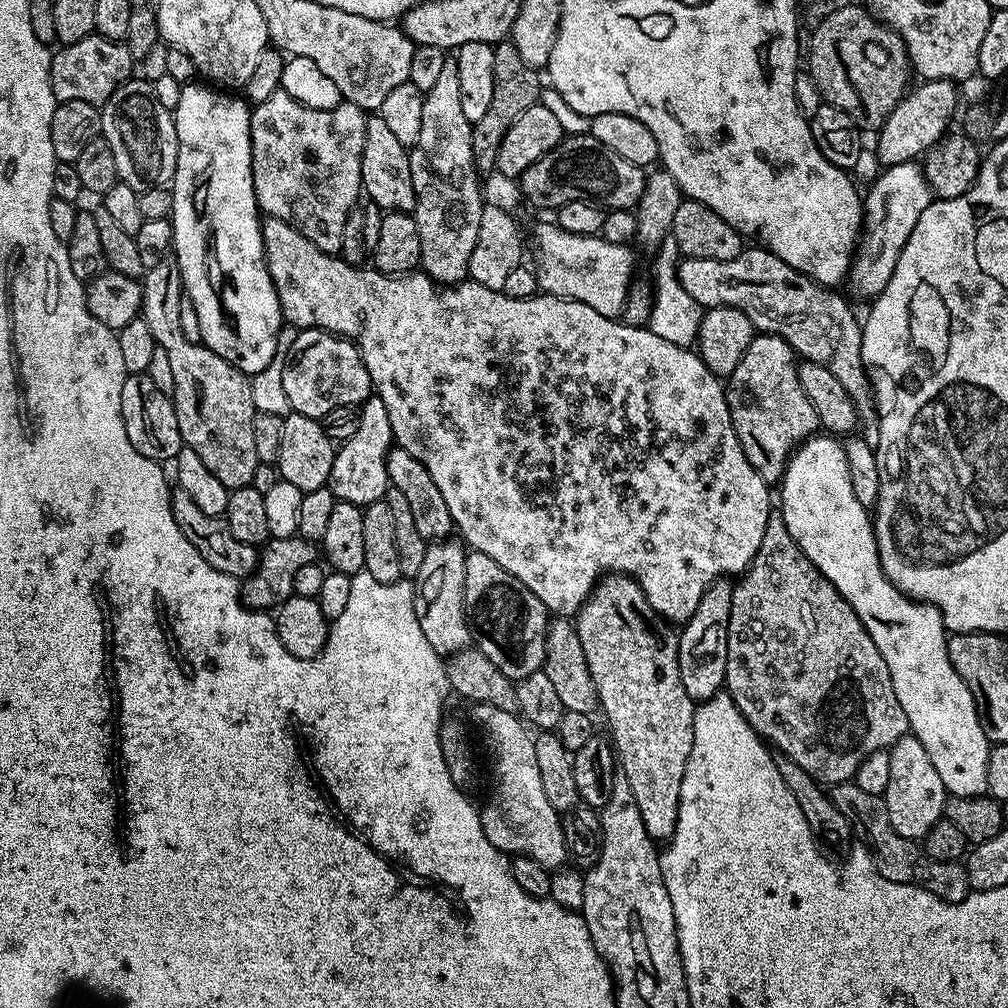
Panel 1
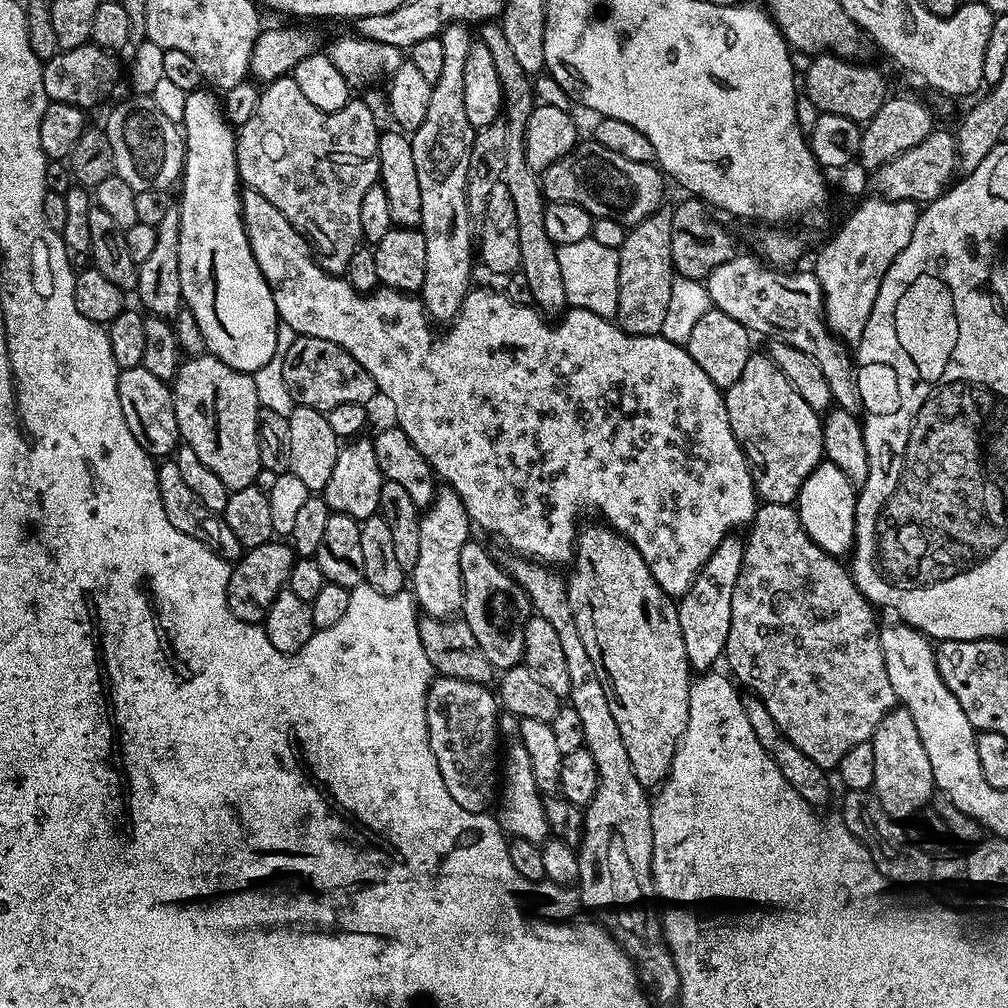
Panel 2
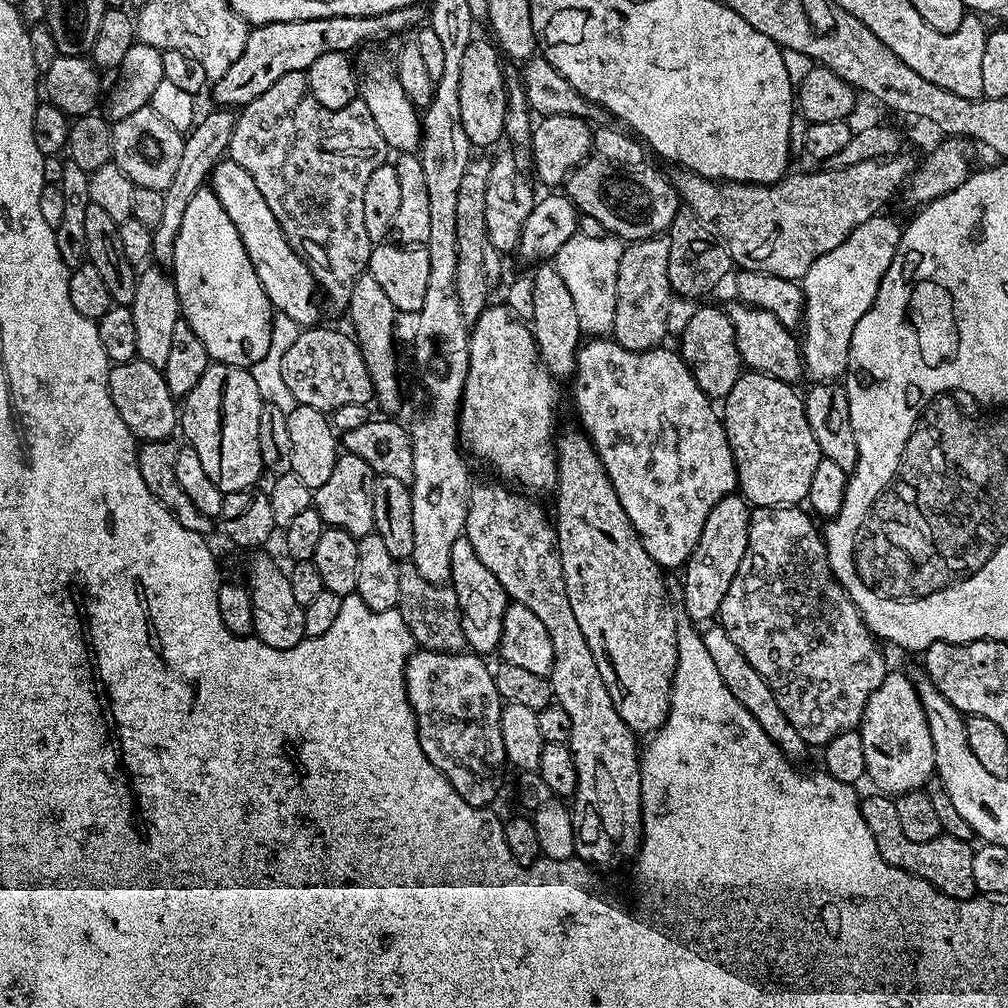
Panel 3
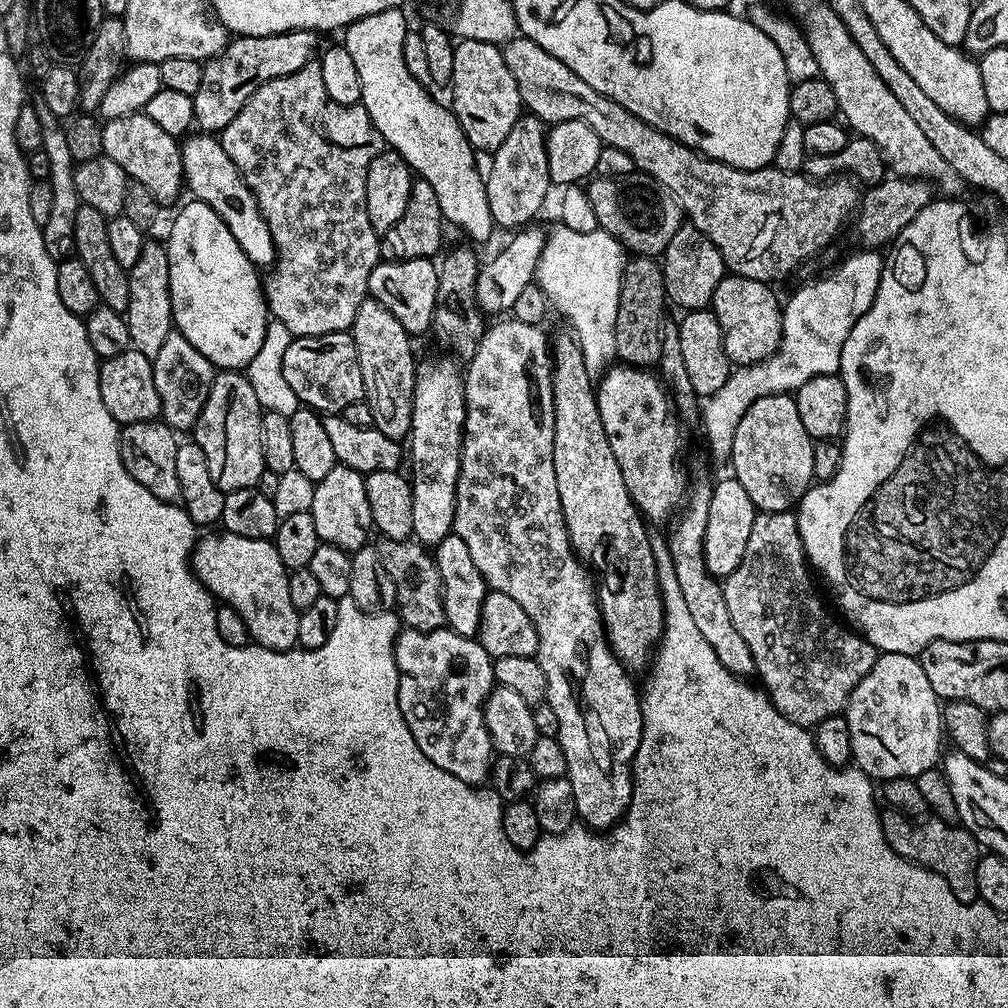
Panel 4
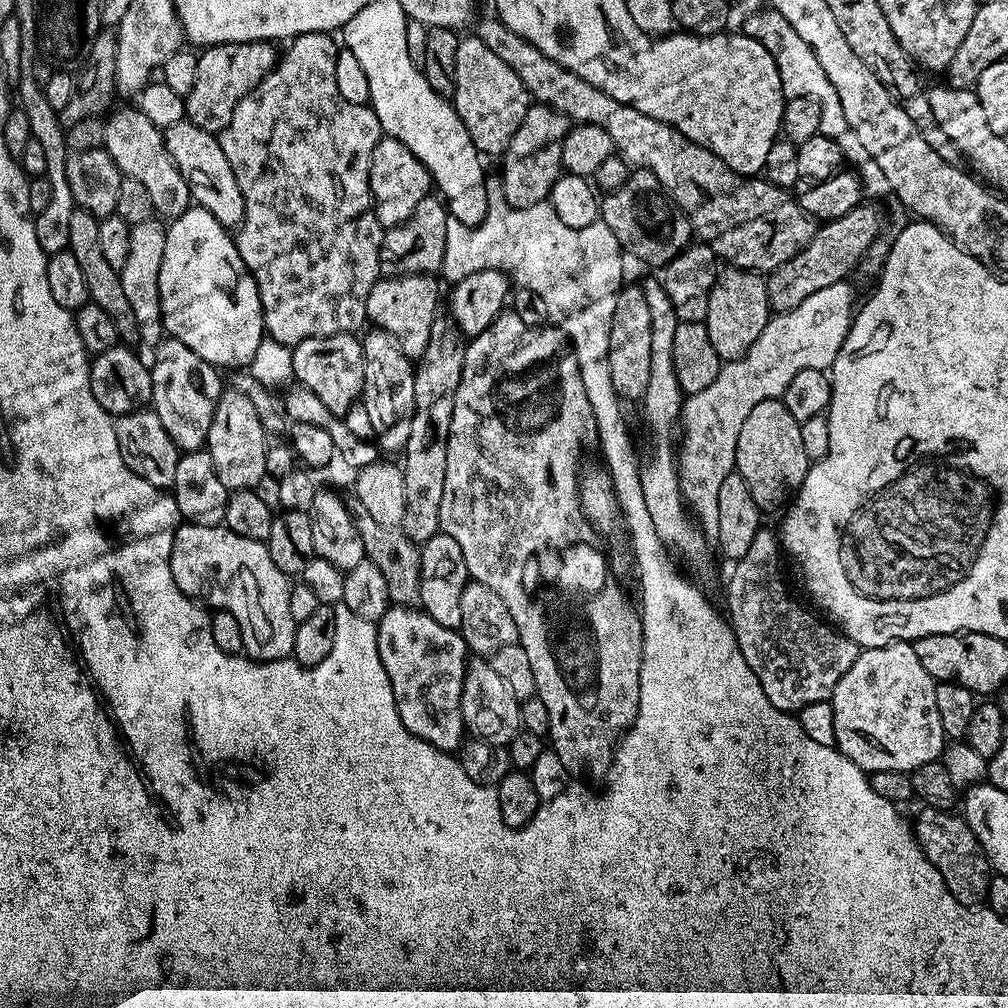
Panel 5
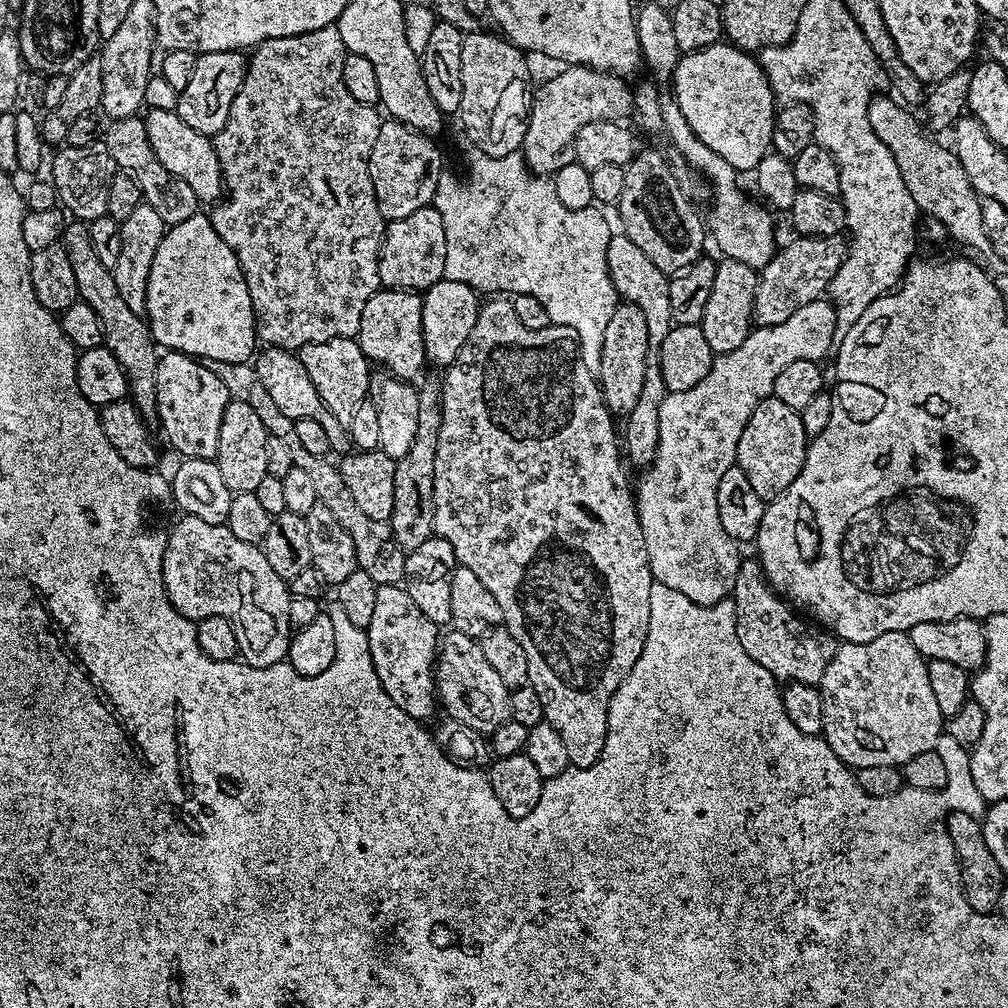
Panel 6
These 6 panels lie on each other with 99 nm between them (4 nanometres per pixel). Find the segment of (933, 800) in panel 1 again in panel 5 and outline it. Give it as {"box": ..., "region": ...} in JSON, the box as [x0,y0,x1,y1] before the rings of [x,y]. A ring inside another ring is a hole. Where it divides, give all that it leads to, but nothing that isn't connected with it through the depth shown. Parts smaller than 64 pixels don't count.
{"box":[830,640,946,774],"region":[[[896,640],[893,644],[887,644],[881,648],[865,648],[861,650],[858,658],[854,658],[854,666],[850,666],[850,670],[846,670],[846,674],[842,674],[838,686],[834,686],[832,691],[830,703],[834,710],[834,738],[836,739],[836,747],[840,749],[841,754],[846,758],[850,758],[850,762],[857,764],[866,774],[871,774],[878,770],[898,770],[899,772],[911,774],[918,766],[926,766],[926,762],[940,760],[946,748],[946,737],[942,730],[942,722],[938,718],[938,706],[934,706],[936,685],[937,681],[933,680],[930,674],[926,674],[926,669],[922,666],[922,662],[918,662],[918,654],[911,643]]]}

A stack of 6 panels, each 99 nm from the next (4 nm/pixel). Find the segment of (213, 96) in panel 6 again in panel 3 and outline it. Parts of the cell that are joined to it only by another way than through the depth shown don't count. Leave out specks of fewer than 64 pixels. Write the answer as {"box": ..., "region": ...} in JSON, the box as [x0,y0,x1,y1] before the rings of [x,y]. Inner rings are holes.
{"box":[210,2,422,110],"region":[[[414,2],[410,6],[390,10],[380,16],[331,16],[253,27],[238,62],[234,62],[234,66],[230,66],[230,70],[226,70],[222,78],[215,80],[210,93],[217,100],[217,105],[229,110],[239,109],[258,98],[258,94],[266,94],[266,90],[270,90],[270,86],[274,86],[278,78],[295,72],[307,73],[314,58],[322,58],[322,54],[351,53],[351,48],[360,48],[370,40],[384,40],[387,36],[396,36],[399,32],[406,31],[407,28],[415,29],[421,20],[422,8],[420,12],[419,3]]]}

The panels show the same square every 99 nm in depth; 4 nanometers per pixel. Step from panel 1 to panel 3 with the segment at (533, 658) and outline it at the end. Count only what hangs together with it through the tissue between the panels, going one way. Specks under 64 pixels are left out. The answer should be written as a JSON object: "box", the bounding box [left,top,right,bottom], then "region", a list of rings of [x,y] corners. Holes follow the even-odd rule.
{"box":[450,538,510,654],"region":[[[467,538],[454,542],[454,547],[450,549],[450,574],[450,587],[454,594],[458,594],[465,645],[477,654],[495,653],[500,646],[502,618],[510,603],[502,582],[498,582],[498,578],[494,578],[494,574],[482,566],[478,554],[474,554],[474,546],[470,546]]]}

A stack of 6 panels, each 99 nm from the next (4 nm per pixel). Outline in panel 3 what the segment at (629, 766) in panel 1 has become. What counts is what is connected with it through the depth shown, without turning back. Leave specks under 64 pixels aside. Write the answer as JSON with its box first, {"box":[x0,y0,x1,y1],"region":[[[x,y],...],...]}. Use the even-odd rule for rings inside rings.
{"box":[554,430,678,734],"region":[[[577,430],[577,432],[559,433],[556,440],[556,516],[554,512],[554,527],[556,529],[556,551],[560,554],[562,562],[562,578],[564,579],[564,593],[570,602],[570,610],[574,610],[574,618],[578,622],[578,630],[582,630],[582,638],[586,638],[586,646],[590,646],[590,654],[598,666],[598,674],[602,674],[602,682],[606,682],[606,690],[610,690],[610,698],[618,710],[618,714],[631,732],[637,734],[655,734],[666,722],[668,711],[672,708],[672,679],[676,673],[676,663],[678,662],[678,626],[676,617],[678,608],[672,605],[672,600],[668,597],[668,588],[664,585],[665,573],[660,565],[646,554],[646,546],[642,546],[640,535],[634,530],[626,510],[622,510],[622,502],[614,490],[614,486],[608,477],[606,466],[602,458],[596,453],[596,445],[588,437],[587,432]]]}

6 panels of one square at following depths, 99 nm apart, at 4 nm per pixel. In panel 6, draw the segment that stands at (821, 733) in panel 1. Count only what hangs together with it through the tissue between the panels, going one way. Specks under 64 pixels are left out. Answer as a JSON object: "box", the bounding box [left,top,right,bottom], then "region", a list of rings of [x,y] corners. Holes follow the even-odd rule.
{"box":[730,559,837,685],"region":[[[741,559],[730,597],[736,609],[736,633],[744,655],[754,658],[777,682],[819,685],[830,658],[834,658],[837,641],[827,631],[817,630],[807,619],[799,620],[797,613],[772,591],[760,570],[759,559],[751,559]]]}

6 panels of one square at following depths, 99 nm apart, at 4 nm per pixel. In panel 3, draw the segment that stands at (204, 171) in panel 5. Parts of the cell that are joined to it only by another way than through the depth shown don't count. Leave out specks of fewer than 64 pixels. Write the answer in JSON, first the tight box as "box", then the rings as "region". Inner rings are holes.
{"box":[210,158,320,326],"region":[[[225,158],[212,169],[210,187],[218,202],[222,202],[230,222],[234,222],[234,230],[238,230],[238,238],[242,238],[242,246],[254,266],[254,274],[258,274],[258,282],[262,282],[262,290],[273,309],[286,314],[301,326],[319,325],[320,304],[316,301],[316,279],[312,277],[312,271],[304,259],[294,251],[290,242],[286,242],[286,234],[282,234],[282,226],[278,226],[278,218],[274,218],[254,178],[250,178],[250,174],[246,174],[238,162]]]}

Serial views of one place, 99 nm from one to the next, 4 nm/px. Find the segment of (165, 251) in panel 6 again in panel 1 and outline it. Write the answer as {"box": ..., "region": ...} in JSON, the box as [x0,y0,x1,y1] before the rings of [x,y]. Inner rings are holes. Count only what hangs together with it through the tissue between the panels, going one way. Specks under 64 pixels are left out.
{"box":[170,82,282,374],"region":[[[204,82],[183,85],[174,111],[174,140],[170,185],[172,246],[186,298],[198,314],[202,343],[214,350],[214,354],[226,358],[226,362],[235,364],[239,372],[255,374],[270,366],[274,358],[282,313],[264,257],[262,213],[256,207],[252,181],[252,108],[249,101]]]}

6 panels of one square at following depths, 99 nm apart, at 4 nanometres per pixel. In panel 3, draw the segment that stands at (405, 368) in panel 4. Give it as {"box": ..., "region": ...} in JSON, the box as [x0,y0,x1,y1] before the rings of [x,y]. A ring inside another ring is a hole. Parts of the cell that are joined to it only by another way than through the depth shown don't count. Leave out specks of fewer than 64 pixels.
{"box":[346,271,400,414],"region":[[[364,271],[354,282],[354,290],[350,290],[350,302],[346,315],[352,319],[351,335],[360,348],[362,358],[366,362],[366,370],[370,374],[372,395],[375,403],[385,408],[385,413],[392,414],[400,404],[400,364],[396,361],[396,319],[398,313],[394,302],[390,302],[386,290],[367,271]]]}

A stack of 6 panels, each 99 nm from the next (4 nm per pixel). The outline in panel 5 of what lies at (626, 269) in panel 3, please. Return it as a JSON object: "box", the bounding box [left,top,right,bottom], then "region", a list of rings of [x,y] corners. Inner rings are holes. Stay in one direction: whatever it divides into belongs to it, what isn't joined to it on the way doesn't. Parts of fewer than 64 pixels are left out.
{"box":[610,287,650,401],"region":[[[621,287],[614,302],[614,318],[610,326],[610,382],[612,391],[619,396],[621,401],[643,401],[646,394],[646,386],[650,386],[650,306],[646,302],[646,294],[643,287]]]}

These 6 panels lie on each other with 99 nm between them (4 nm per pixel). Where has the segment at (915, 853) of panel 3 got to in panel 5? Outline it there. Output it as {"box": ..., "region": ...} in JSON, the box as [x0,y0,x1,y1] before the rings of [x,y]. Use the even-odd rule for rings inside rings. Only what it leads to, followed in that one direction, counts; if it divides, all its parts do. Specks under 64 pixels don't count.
{"box":[914,806,990,909],"region":[[[927,806],[919,810],[921,812],[914,819],[914,835],[924,851],[925,861],[946,882],[950,894],[954,894],[963,908],[979,909],[988,899],[990,865],[974,830],[970,830],[968,821],[955,811],[943,812]]]}

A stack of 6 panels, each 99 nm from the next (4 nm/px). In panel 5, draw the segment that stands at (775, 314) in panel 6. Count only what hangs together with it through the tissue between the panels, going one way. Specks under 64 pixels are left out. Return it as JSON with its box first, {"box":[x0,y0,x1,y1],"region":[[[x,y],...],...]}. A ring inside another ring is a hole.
{"box":[767,202,881,313],"region":[[[862,202],[850,214],[842,214],[842,218],[821,223],[816,229],[812,241],[794,258],[787,260],[772,272],[767,273],[768,301],[773,313],[789,312],[794,306],[802,306],[810,294],[817,290],[826,290],[826,286],[834,286],[839,280],[848,280],[860,267],[860,262],[870,250],[875,240],[881,239],[880,212],[872,202]]]}

